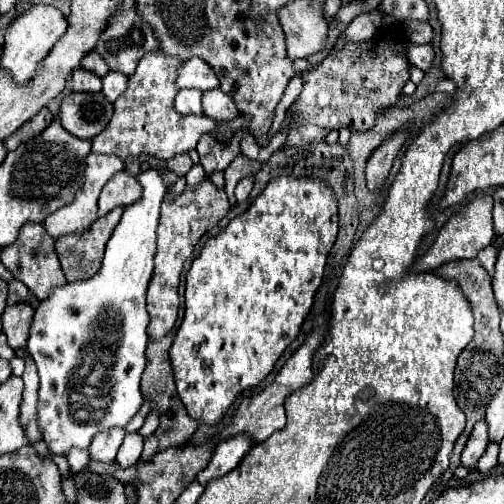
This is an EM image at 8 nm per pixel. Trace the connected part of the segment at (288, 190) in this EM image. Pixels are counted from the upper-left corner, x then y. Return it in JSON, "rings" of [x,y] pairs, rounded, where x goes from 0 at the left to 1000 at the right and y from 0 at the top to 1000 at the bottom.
{"rings":[[[540,355],[488,423],[417,474],[369,542],[369,621],[337,688],[337,716],[353,788],[381,831],[433,839],[464,792],[492,768],[516,764],[544,732],[563,692],[595,661],[639,558],[647,510],[671,466],[667,395],[635,355]]]}

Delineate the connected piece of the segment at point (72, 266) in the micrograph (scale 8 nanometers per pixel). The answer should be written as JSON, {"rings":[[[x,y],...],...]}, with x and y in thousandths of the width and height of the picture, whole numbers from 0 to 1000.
{"rings":[[[230,411],[214,427],[190,435],[175,458],[111,474],[111,502],[127,534],[131,558],[179,554],[194,542],[210,482],[238,438],[242,419],[242,411]]]}

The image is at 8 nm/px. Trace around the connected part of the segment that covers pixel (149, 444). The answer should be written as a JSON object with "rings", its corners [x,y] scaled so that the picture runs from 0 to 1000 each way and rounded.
{"rings":[[[298,863],[298,867],[286,871],[286,899],[282,899],[282,907],[286,911],[302,911],[310,899],[313,899],[313,867]]]}

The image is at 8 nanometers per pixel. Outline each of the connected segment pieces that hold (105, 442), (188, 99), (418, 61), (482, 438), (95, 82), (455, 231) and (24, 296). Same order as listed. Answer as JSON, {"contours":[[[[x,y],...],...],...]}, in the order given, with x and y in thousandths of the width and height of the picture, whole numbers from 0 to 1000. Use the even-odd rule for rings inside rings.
{"contours":[[[[214,851],[214,855],[187,863],[175,887],[179,911],[198,915],[198,919],[222,919],[242,883],[242,871],[246,871],[246,851]]],[[[365,177],[349,188],[345,212],[357,220],[357,228],[397,228],[401,224],[401,181],[389,177]]],[[[849,85],[845,89],[810,89],[806,105],[810,105],[813,125],[837,141],[849,141],[853,129],[861,125],[861,97]]],[[[956,831],[940,843],[940,855],[937,855],[937,863],[917,895],[917,923],[929,931],[940,931],[948,911],[964,895],[964,887],[968,887],[968,843]]],[[[167,137],[143,141],[143,165],[147,165],[147,181],[194,185],[202,177],[198,153],[194,149],[183,149],[183,141],[167,141]]],[[[952,383],[944,387],[937,399],[929,399],[929,407],[921,407],[909,423],[901,423],[869,458],[857,490],[829,510],[817,522],[817,538],[837,542],[837,538],[853,538],[865,534],[889,518],[905,518],[905,514],[940,514],[948,506],[952,494],[968,490],[980,474],[980,450],[976,450],[976,391],[968,383]]],[[[24,554],[16,562],[16,605],[32,605],[32,601],[60,601],[71,613],[79,597],[56,577],[48,562],[40,562],[36,554]]]]}

